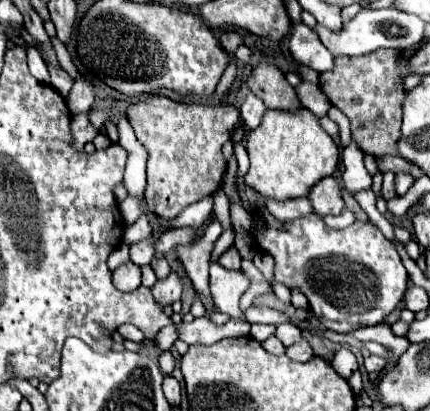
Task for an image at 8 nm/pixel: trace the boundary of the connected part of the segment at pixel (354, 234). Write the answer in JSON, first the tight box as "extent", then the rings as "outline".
{"extent":[251,213,409,333],"outline":[[[311,213],[293,221],[281,221],[281,227],[265,225],[263,229],[251,231],[257,247],[275,259],[275,281],[285,287],[297,287],[307,299],[315,317],[331,331],[347,333],[359,327],[371,327],[385,321],[401,303],[407,289],[409,275],[401,263],[395,245],[385,239],[385,235],[373,223],[355,221],[351,229],[331,229],[325,225],[323,217]]]}

